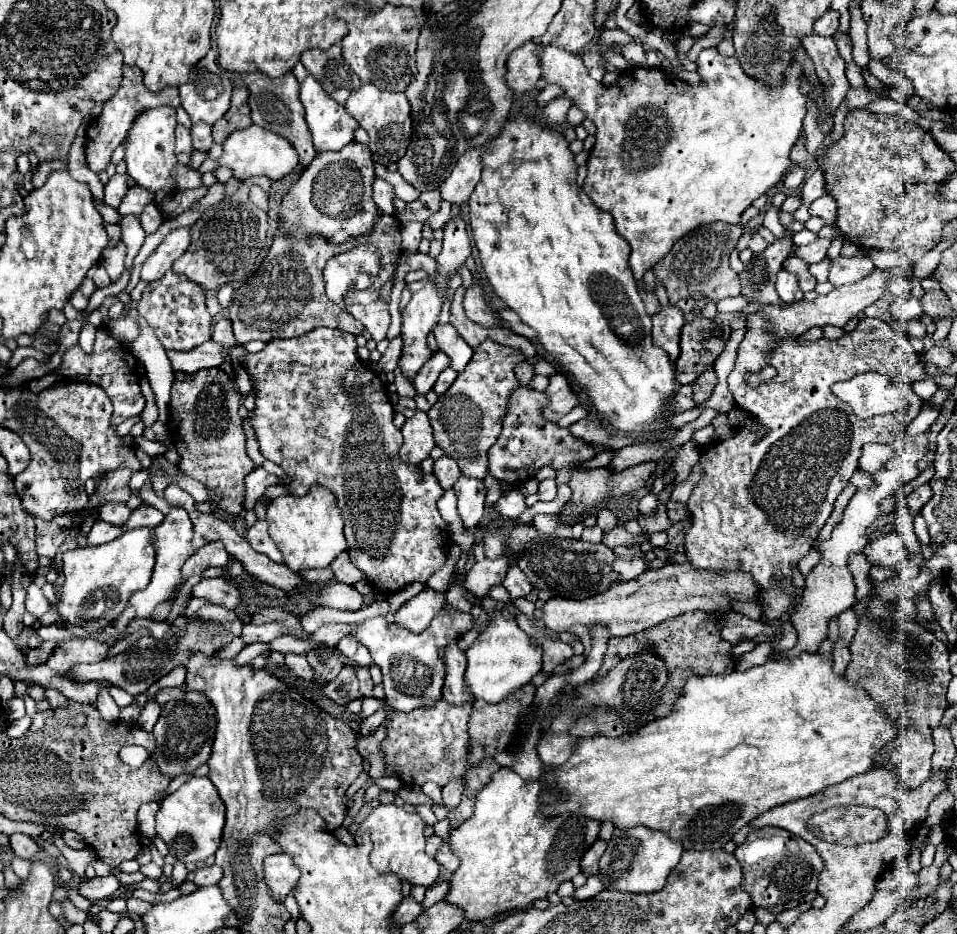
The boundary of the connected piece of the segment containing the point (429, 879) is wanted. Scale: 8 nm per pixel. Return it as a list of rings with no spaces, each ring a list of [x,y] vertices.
[[[379,805],[373,809],[367,819],[359,825],[357,831],[357,841],[365,833],[369,833],[373,841],[373,851],[371,851],[371,865],[379,873],[393,873],[401,881],[407,881],[411,885],[423,885],[431,887],[437,877],[439,877],[439,863],[425,853],[425,835],[423,835],[425,823],[417,813],[407,813],[399,805]]]

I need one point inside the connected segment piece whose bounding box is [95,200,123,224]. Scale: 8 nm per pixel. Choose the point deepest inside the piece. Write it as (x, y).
(109, 215)

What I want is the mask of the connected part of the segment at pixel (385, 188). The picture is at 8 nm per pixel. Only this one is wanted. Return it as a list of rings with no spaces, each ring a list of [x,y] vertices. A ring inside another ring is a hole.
[[[375,179],[373,181],[373,201],[377,205],[379,211],[383,211],[383,215],[393,215],[395,209],[393,209],[393,187],[385,181],[385,179]]]

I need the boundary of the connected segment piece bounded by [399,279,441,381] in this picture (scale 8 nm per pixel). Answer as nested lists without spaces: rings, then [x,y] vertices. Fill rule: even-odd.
[[[427,279],[425,287],[413,293],[409,305],[403,309],[403,355],[399,359],[399,369],[403,377],[413,381],[421,365],[433,355],[427,345],[427,333],[437,325],[441,311],[441,299],[435,291],[435,283]]]

